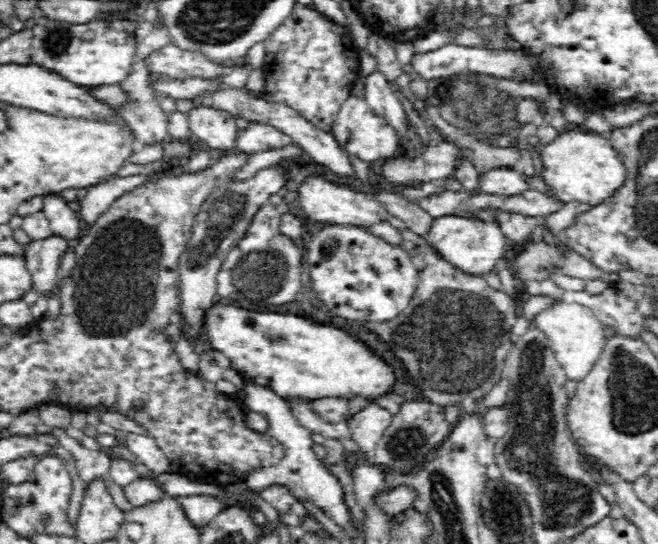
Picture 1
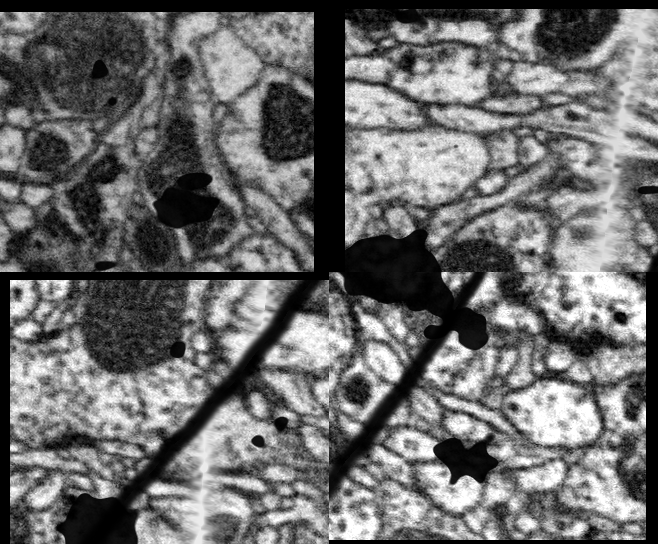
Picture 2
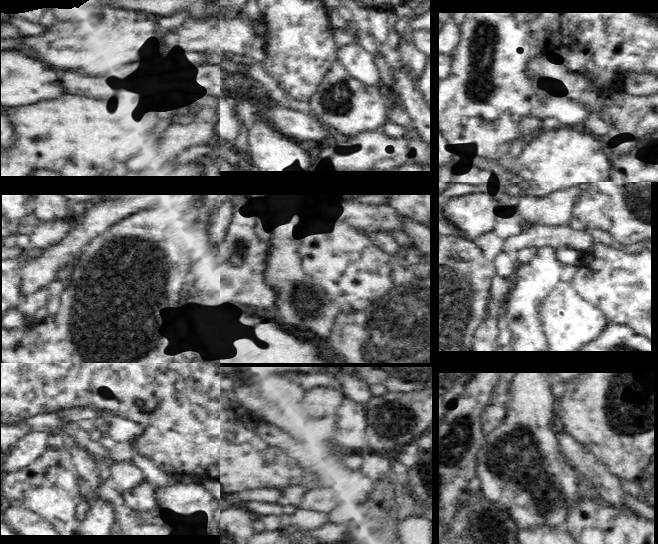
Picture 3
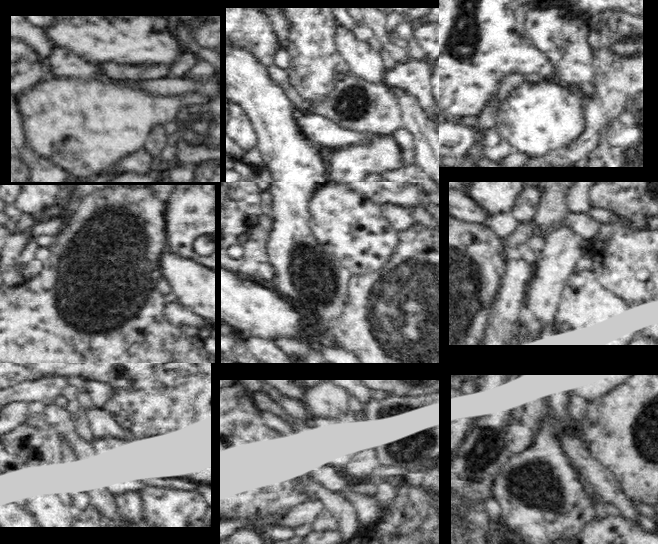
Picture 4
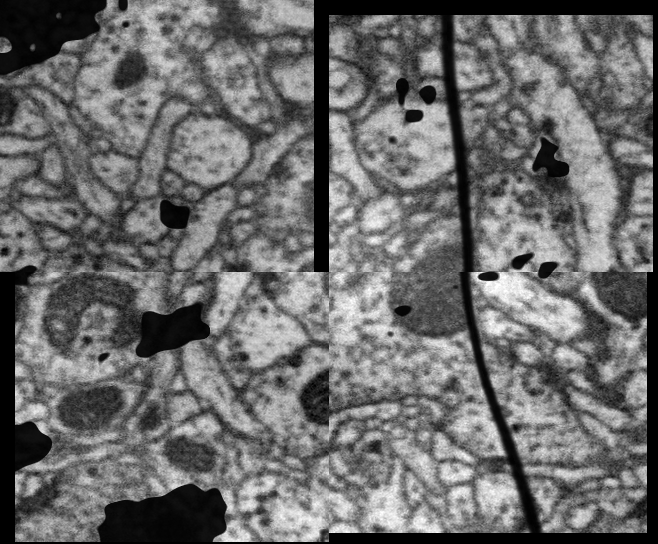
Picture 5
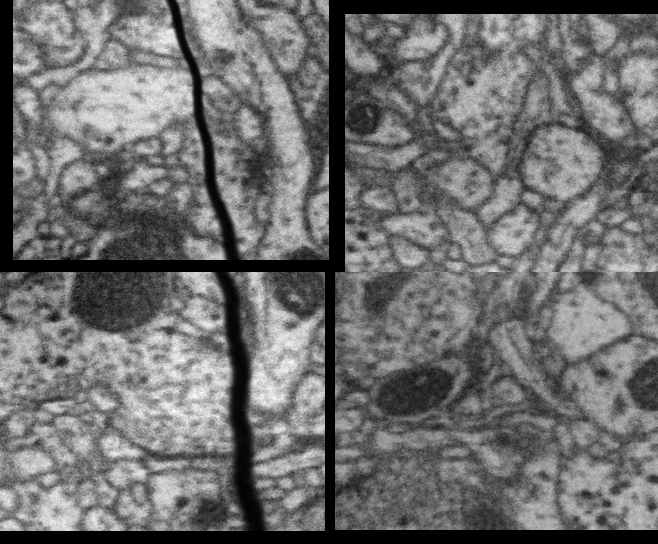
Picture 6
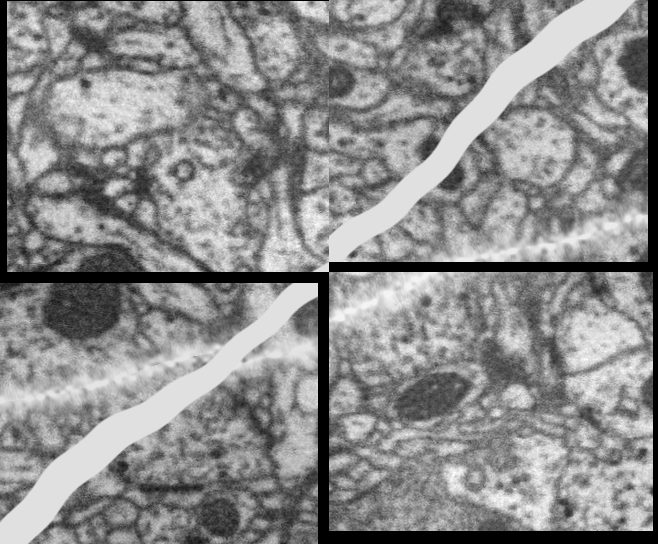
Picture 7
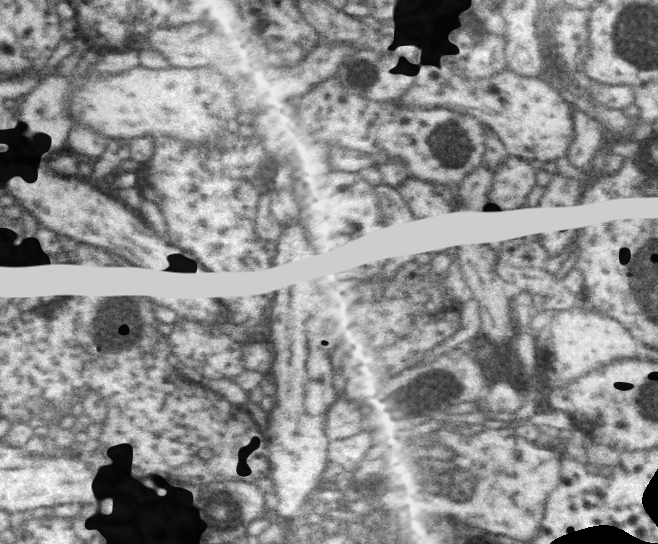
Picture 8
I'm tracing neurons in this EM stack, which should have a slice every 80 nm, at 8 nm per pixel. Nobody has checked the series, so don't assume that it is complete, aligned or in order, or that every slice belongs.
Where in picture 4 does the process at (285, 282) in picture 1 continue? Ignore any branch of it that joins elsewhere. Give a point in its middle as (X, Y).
(197, 207)

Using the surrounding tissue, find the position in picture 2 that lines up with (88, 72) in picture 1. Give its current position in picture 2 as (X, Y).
(437, 94)

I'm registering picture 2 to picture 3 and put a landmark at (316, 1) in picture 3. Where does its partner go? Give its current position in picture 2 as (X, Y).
(329, 286)

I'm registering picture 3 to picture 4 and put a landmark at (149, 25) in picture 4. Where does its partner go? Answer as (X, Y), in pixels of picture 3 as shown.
(142, 21)

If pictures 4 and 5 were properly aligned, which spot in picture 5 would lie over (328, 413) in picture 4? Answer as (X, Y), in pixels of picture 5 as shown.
(640, 403)

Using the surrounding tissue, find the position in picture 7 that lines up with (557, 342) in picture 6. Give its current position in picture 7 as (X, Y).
(566, 352)

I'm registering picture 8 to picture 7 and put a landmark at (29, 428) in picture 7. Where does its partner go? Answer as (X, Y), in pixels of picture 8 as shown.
(52, 447)

